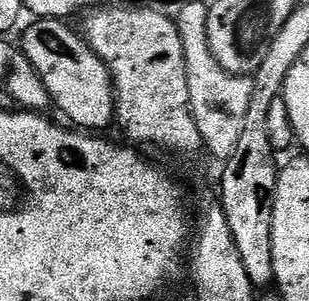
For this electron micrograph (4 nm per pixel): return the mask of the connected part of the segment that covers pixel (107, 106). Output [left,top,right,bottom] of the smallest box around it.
[22,19,116,133]

